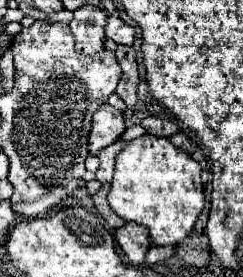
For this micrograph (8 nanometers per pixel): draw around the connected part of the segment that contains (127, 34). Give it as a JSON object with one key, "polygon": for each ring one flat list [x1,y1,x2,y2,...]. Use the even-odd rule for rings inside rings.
{"polygon":[[109,17,105,27,105,37,115,41,117,45,133,45,135,31,127,23,123,23,119,17]]}

